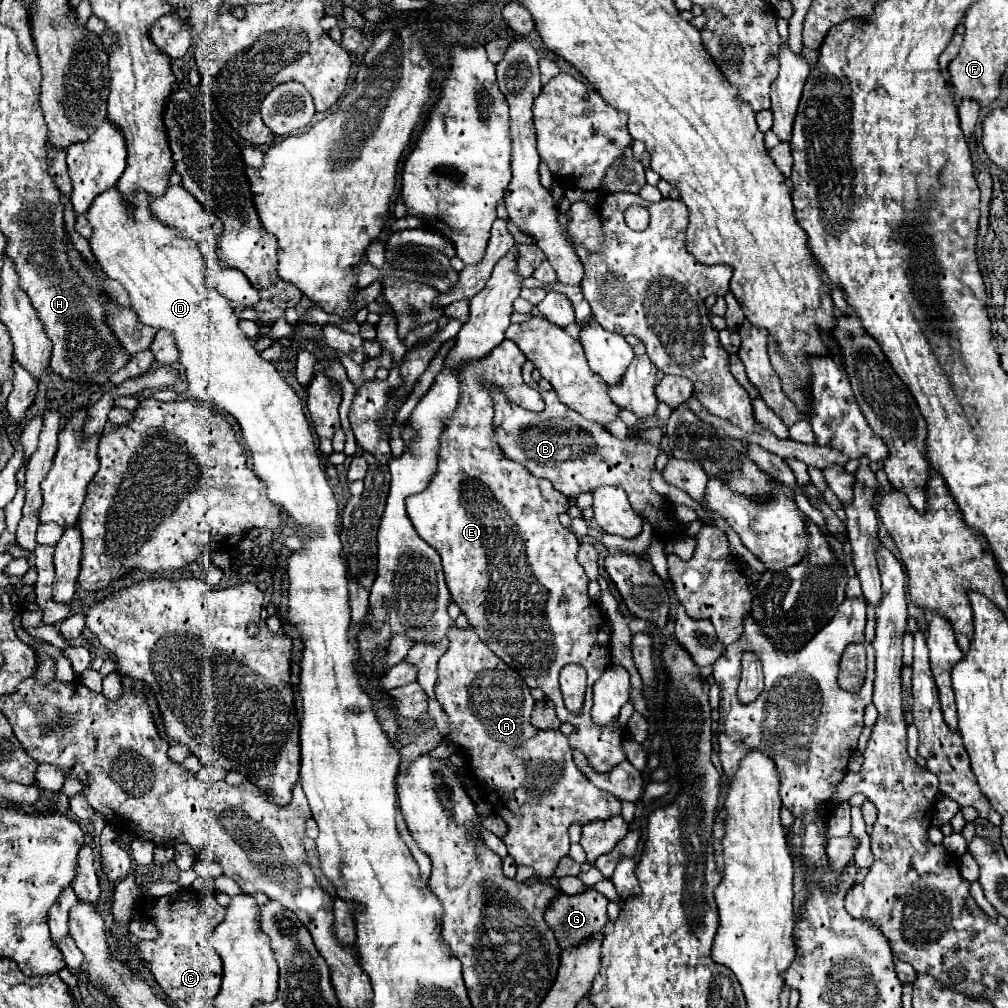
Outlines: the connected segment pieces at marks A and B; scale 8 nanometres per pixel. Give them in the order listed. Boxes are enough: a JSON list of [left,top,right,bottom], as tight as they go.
[[434,626,622,880],[492,390,678,534]]

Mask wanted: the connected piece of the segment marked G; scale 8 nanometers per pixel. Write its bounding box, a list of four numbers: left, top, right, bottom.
[546,888,608,948]

